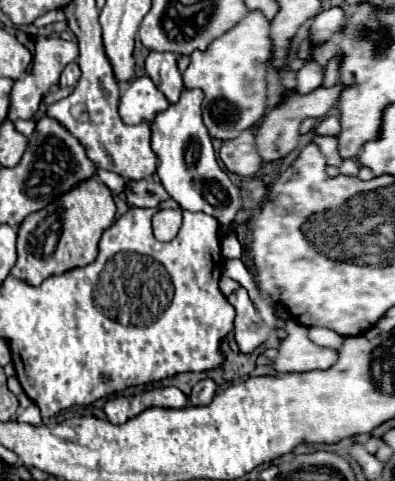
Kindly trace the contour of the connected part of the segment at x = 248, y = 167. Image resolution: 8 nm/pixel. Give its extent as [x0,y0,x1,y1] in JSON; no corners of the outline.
[219,129,263,177]

